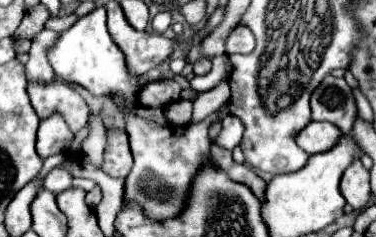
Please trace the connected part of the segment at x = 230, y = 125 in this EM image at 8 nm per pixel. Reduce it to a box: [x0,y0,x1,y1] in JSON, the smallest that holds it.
[213,114,243,150]

